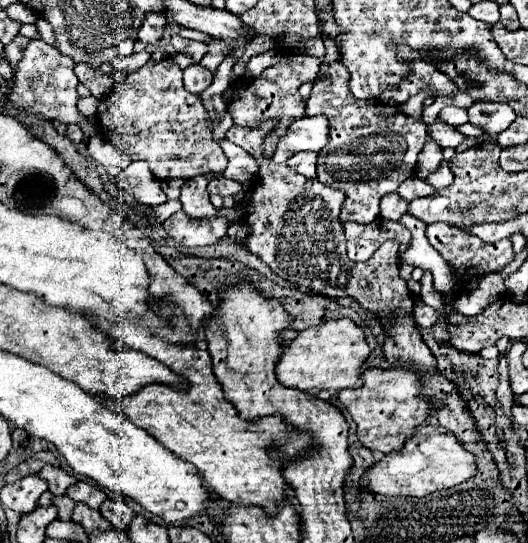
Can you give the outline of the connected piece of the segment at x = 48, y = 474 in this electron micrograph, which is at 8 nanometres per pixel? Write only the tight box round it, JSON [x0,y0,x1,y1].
[38,464,76,496]

